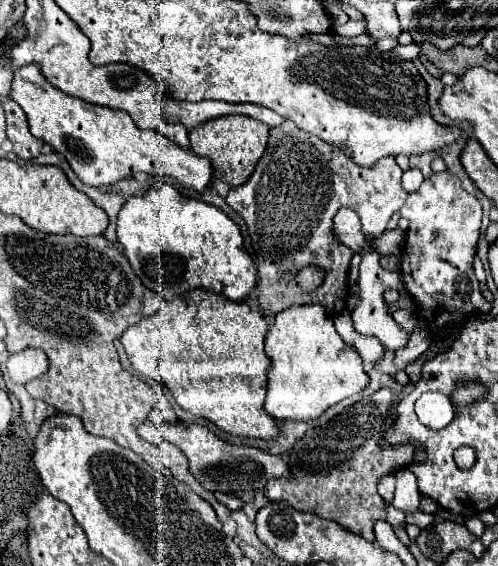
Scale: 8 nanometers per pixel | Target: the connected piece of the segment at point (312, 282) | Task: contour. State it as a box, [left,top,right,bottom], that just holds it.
[298,267,324,293]

